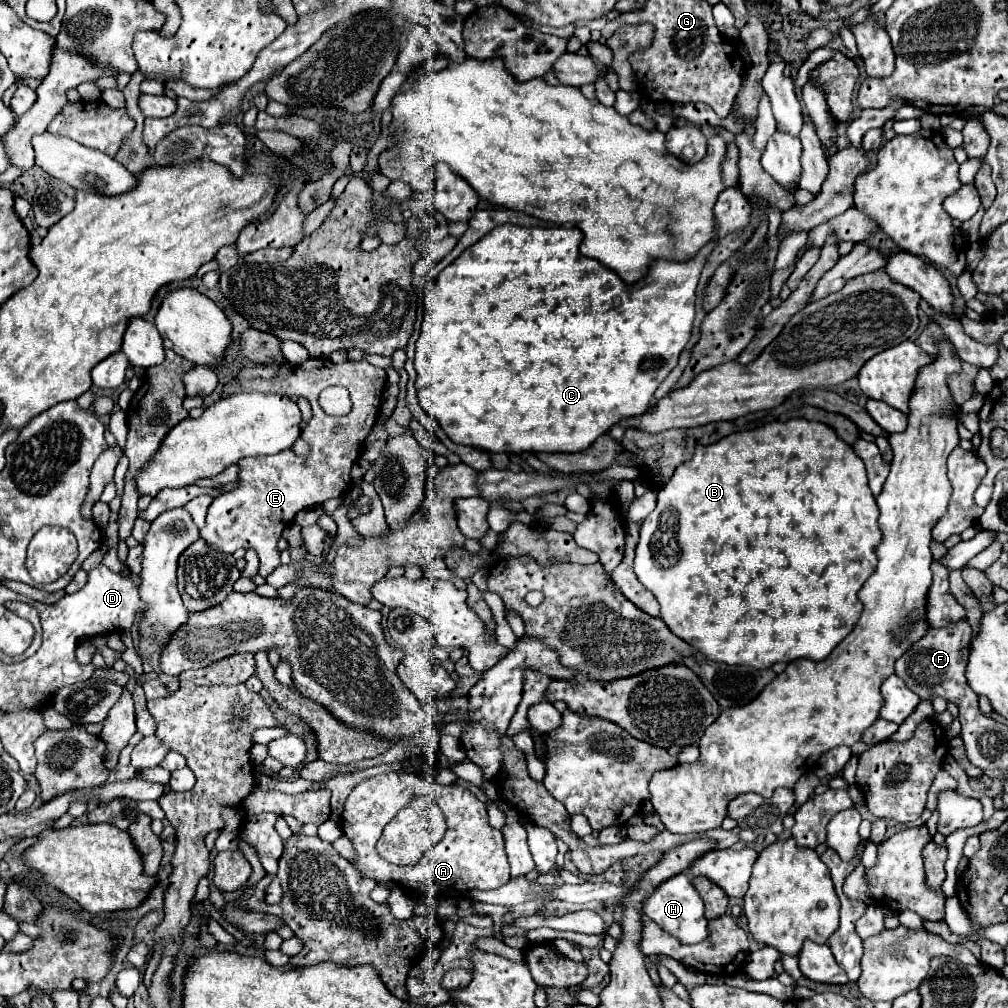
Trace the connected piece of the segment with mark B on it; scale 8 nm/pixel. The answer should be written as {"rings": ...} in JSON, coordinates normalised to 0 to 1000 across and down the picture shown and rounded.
{"rings":[[[783,416],[779,420],[767,418],[755,426],[725,430],[701,443],[693,441],[686,457],[680,457],[670,465],[668,473],[652,489],[650,507],[644,509],[644,513],[636,521],[636,533],[630,551],[630,570],[654,596],[656,614],[662,618],[662,622],[705,656],[715,656],[721,660],[743,660],[749,664],[763,664],[771,656],[785,658],[795,652],[816,656],[826,646],[826,642],[846,624],[848,616],[854,610],[854,596],[850,594],[850,586],[868,566],[868,543],[872,543],[874,539],[874,525],[870,521],[870,513],[872,505],[860,481],[856,455],[852,455],[846,445],[840,443],[840,439],[836,439],[828,432],[828,428],[824,428],[824,424],[813,418],[799,416]]]}

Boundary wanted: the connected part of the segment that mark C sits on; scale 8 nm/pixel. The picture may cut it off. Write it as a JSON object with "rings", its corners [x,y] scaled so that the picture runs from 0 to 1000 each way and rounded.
{"rings":[[[733,186],[719,188],[708,204],[708,217],[711,236],[700,242],[691,254],[682,261],[672,259],[654,259],[648,257],[644,261],[642,273],[632,281],[618,281],[610,269],[598,265],[590,257],[580,257],[574,251],[574,243],[578,237],[578,231],[570,225],[529,225],[521,227],[515,223],[499,223],[491,225],[487,233],[481,233],[471,243],[463,245],[447,263],[443,263],[432,277],[432,281],[421,287],[420,317],[418,330],[412,342],[412,366],[414,366],[414,394],[418,404],[439,424],[439,428],[457,441],[477,443],[487,449],[535,449],[535,447],[557,447],[557,449],[568,449],[578,447],[584,443],[594,432],[598,432],[604,424],[614,420],[614,416],[636,412],[644,406],[646,394],[652,388],[652,384],[660,378],[660,374],[668,368],[672,362],[674,350],[680,346],[688,316],[689,316],[689,285],[693,281],[693,273],[707,247],[713,242],[719,233],[733,231],[739,227],[745,219],[745,203],[743,197],[733,189]]]}

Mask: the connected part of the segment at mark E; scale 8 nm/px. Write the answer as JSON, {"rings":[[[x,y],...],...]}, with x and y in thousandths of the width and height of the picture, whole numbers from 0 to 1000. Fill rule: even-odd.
{"rings":[[[309,356],[291,366],[291,370],[283,378],[271,376],[251,376],[239,378],[237,384],[221,384],[219,394],[239,388],[265,388],[265,390],[281,390],[281,392],[301,392],[307,396],[311,404],[311,416],[299,428],[299,434],[309,441],[307,453],[295,453],[289,445],[279,447],[275,451],[259,451],[259,453],[243,453],[237,457],[237,477],[239,481],[219,493],[211,495],[205,507],[205,519],[199,525],[199,533],[221,549],[233,549],[237,543],[251,543],[257,551],[256,569],[261,572],[269,570],[273,563],[279,561],[277,545],[275,545],[275,527],[279,527],[289,519],[289,515],[307,503],[320,501],[328,493],[338,493],[340,487],[348,481],[348,463],[356,453],[362,434],[370,426],[376,406],[378,406],[378,390],[382,384],[384,370],[376,364],[366,362],[364,358],[342,358],[338,362],[326,356]],[[338,382],[346,388],[350,396],[350,406],[342,414],[328,414],[316,404],[316,390],[322,384]],[[338,422],[338,430],[330,430],[330,424]]]}

